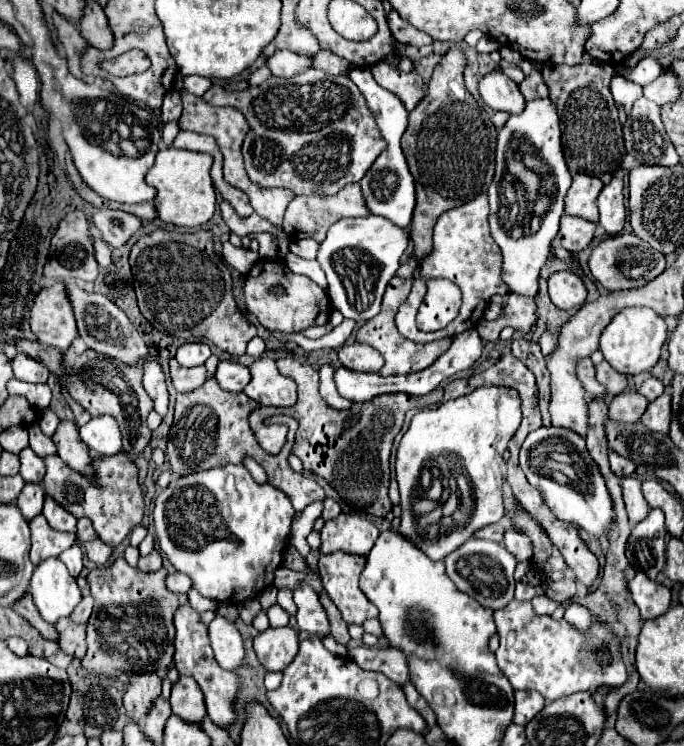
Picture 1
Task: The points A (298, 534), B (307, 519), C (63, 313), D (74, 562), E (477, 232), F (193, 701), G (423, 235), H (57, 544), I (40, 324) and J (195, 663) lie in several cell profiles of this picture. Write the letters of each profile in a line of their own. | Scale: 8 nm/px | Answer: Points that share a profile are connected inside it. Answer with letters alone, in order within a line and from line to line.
A B
C I
D
E
F
G
H
J

